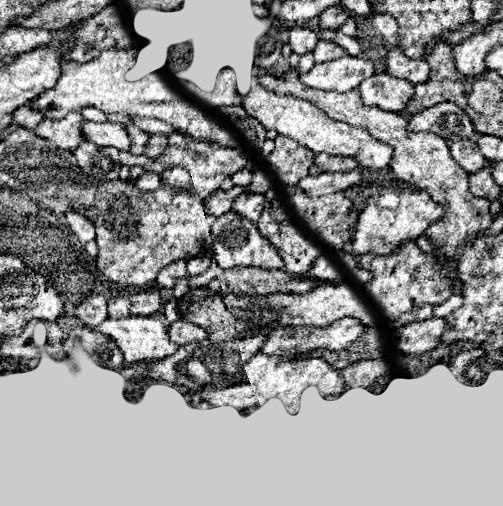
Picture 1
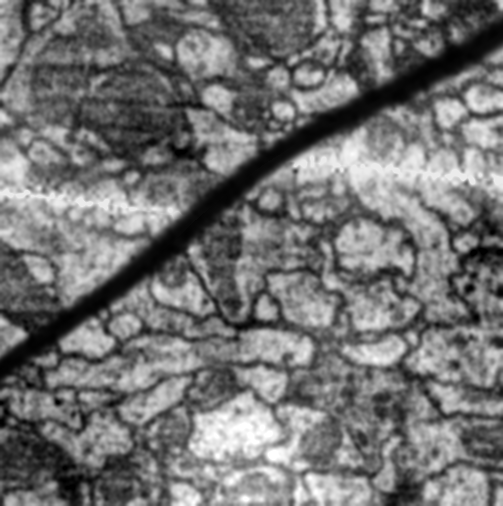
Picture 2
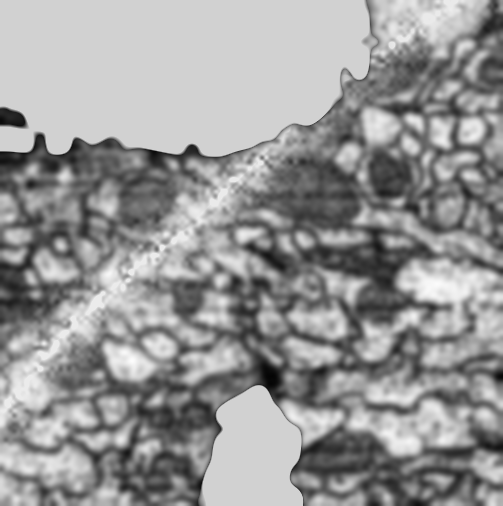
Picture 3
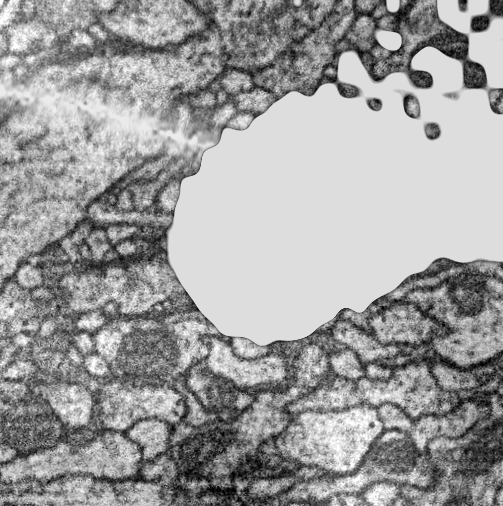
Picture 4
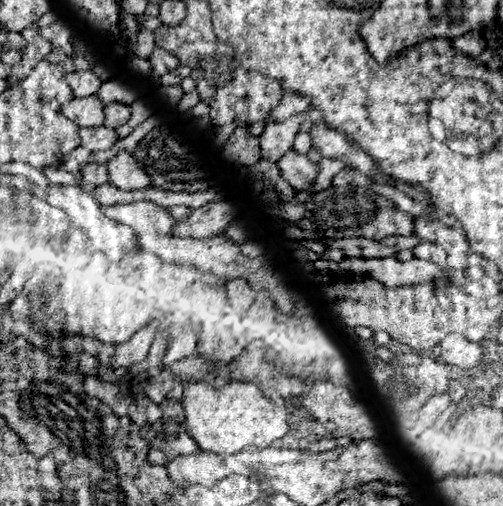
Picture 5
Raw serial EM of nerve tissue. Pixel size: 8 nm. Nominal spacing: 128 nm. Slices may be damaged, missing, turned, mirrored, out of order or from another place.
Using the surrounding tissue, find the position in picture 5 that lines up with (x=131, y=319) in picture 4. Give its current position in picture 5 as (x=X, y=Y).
(x=413, y=345)

